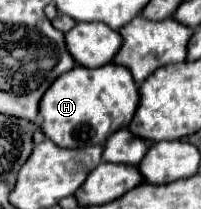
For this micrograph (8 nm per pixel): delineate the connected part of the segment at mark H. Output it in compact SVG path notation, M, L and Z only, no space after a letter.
M109 62L101 68L75 66L61 74L41 100L41 130L61 148L85 148L105 142L113 132L125 128L139 106L139 88L121 64Z

